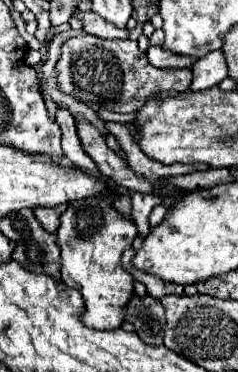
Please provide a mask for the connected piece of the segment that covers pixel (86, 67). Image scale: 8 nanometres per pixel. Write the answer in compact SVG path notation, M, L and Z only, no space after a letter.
M91 34L69 38L61 48L57 62L59 88L75 98L87 102L93 110L107 108L111 112L131 114L143 108L151 96L169 90L187 90L191 84L189 68L155 68L147 62L145 52L137 48L133 40L101 40Z

